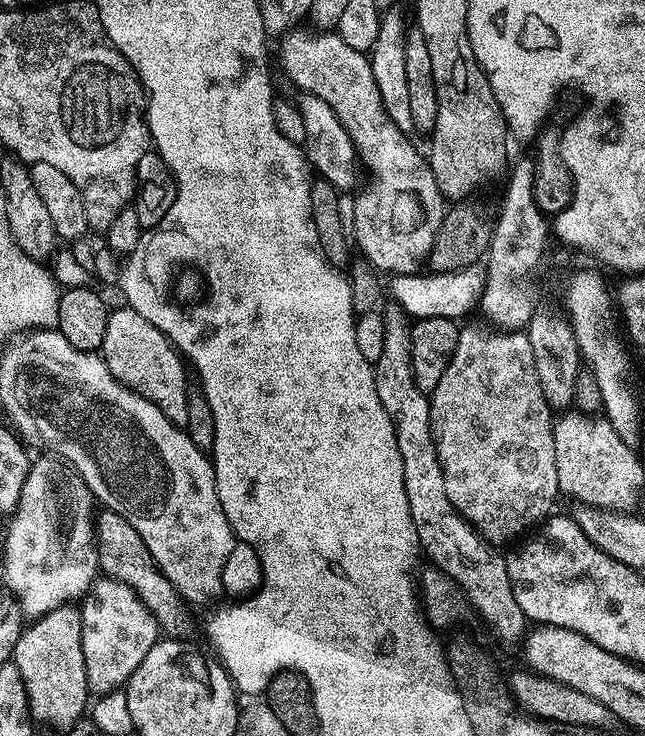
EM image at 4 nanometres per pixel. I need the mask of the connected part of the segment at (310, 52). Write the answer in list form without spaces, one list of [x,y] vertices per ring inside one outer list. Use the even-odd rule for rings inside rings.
[[[296,26],[283,33],[280,40],[280,64],[292,84],[301,88],[301,93],[322,98],[334,114],[338,114],[338,122],[350,134],[356,155],[363,167],[372,174],[376,181],[354,202],[354,244],[360,247],[365,261],[371,264],[377,273],[392,276],[411,276],[417,271],[419,264],[428,259],[434,246],[434,238],[444,221],[446,197],[438,190],[438,182],[428,165],[425,153],[419,152],[408,141],[409,137],[391,120],[390,113],[382,102],[382,94],[378,90],[378,82],[372,73],[371,59],[365,53],[353,50],[342,42],[340,33],[335,30],[313,30],[311,27]]]

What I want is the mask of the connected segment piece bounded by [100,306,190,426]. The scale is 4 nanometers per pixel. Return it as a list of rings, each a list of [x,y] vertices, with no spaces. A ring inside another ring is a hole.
[[[127,306],[113,307],[106,322],[106,338],[100,352],[103,355],[110,374],[142,398],[154,402],[172,424],[181,426],[188,423],[188,385],[189,373],[185,361],[173,348],[158,326],[150,326],[142,314]],[[184,368],[185,372],[184,373]],[[188,375],[188,376],[187,376]]]

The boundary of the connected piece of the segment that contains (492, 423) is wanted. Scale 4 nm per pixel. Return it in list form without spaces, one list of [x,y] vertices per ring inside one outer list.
[[[476,324],[470,325],[469,328],[461,327],[458,334],[458,346],[450,358],[450,366],[446,366],[446,374],[442,374],[438,386],[434,386],[428,405],[430,406],[432,436],[436,439],[438,458],[444,471],[446,496],[460,511],[461,516],[488,541],[489,545],[497,546],[496,544],[508,544],[511,540],[519,541],[525,533],[535,529],[553,511],[552,503],[555,502],[556,496],[561,495],[561,490],[558,486],[558,466],[554,466],[554,434],[552,433],[554,408],[542,394],[542,386],[538,382],[538,370],[534,362],[534,350],[530,350],[530,338],[520,330],[488,328],[479,328]]]

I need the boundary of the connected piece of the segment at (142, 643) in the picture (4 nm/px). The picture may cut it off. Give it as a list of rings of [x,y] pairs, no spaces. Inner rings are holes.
[[[97,578],[92,583],[92,587],[84,593],[79,609],[82,658],[86,658],[89,689],[96,694],[123,689],[161,635],[162,629],[154,614],[133,588],[109,578]]]

